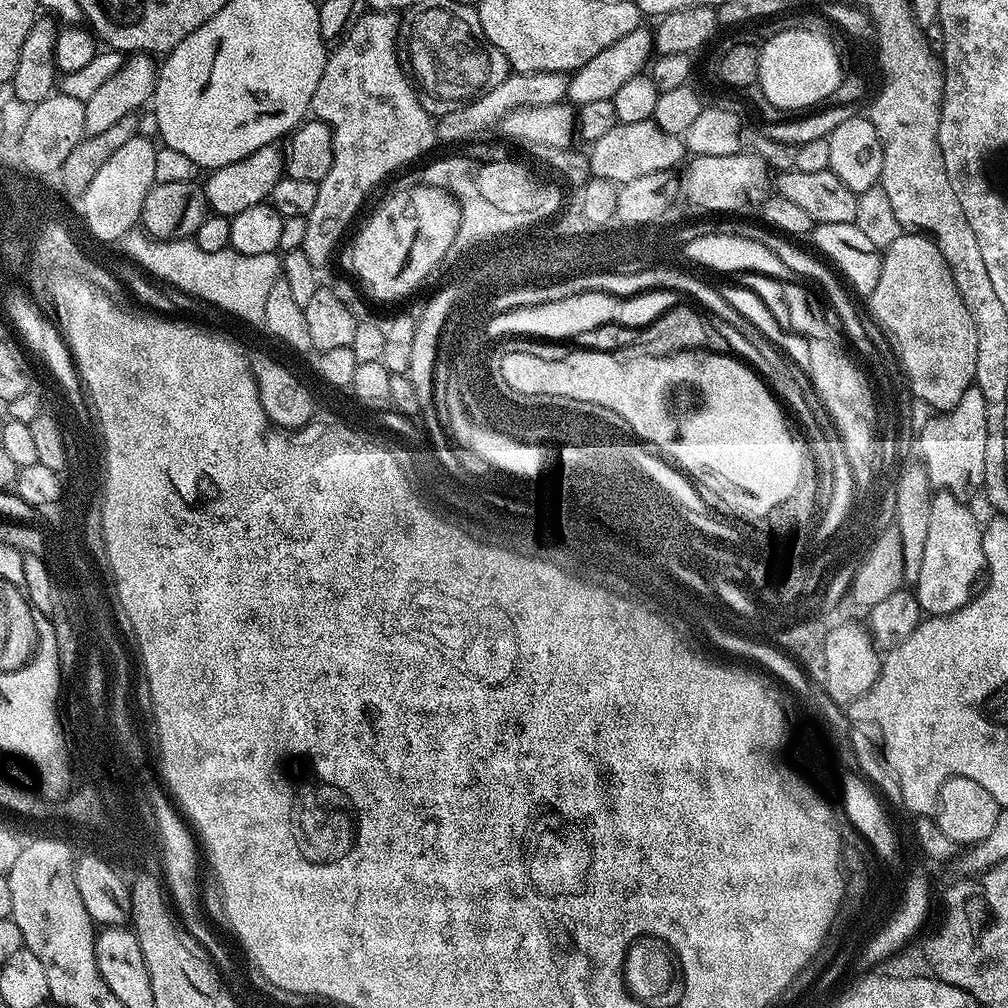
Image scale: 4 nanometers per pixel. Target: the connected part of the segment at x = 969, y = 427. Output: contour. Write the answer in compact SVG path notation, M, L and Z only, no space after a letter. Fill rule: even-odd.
M975 386L968 388L953 408L932 414L920 428L920 456L933 489L971 501L971 496L984 487L987 437L986 398L982 398L982 390Z

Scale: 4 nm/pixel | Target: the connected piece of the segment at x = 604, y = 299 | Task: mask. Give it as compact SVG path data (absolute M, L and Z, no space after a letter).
M647 290L634 296L615 296L605 292L583 292L572 297L547 301L545 304L530 305L525 308L501 310L491 322L490 333L496 338L525 337L543 341L568 342L582 331L592 330L607 323L644 330L648 323L659 321L669 315L671 304L682 300L675 290Z

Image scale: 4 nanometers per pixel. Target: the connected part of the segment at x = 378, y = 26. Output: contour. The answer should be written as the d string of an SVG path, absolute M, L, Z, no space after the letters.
M365 11L363 16L349 28L343 40L328 52L322 78L318 78L318 90L314 90L311 115L321 120L332 130L332 161L328 163L326 178L317 184L318 198L314 210L303 221L304 241L302 247L306 258L314 262L320 270L332 256L336 243L344 236L344 231L352 224L352 219L360 212L364 199L387 178L391 172L399 170L403 164L416 160L424 148L434 124L430 113L420 104L415 87L404 71L398 55L400 20L394 12Z

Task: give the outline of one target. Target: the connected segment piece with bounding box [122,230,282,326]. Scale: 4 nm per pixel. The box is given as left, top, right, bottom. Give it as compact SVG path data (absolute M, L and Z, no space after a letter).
M133 230L122 241L123 255L139 266L149 277L173 284L177 292L205 300L248 324L263 325L266 298L276 279L282 276L282 260L276 252L270 254L242 254L224 248L217 253L207 253L192 238L156 240L143 230Z

